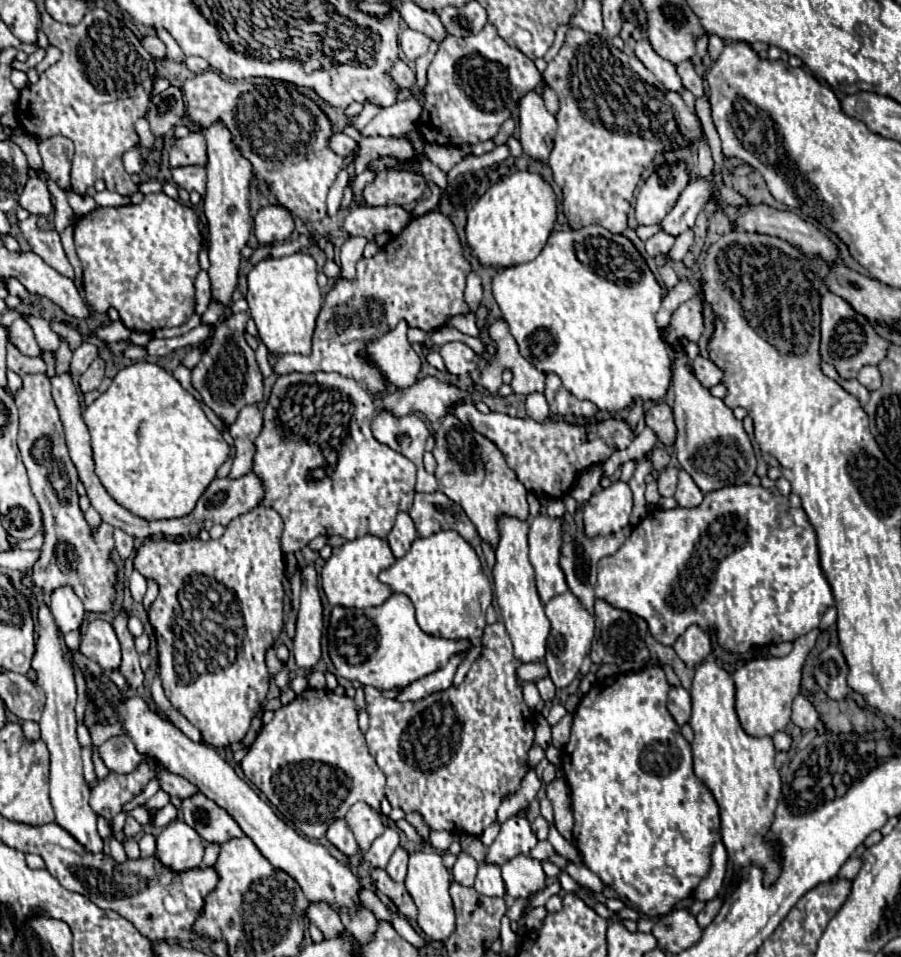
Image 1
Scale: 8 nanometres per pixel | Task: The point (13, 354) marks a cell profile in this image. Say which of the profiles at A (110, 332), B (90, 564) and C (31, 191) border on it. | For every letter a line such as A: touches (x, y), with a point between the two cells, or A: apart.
A: apart
B: touches (33, 373)
C: apart

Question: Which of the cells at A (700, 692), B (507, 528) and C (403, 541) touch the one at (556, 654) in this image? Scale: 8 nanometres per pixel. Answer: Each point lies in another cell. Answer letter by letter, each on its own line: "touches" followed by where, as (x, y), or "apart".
A: apart
B: touches (549, 630)
C: apart

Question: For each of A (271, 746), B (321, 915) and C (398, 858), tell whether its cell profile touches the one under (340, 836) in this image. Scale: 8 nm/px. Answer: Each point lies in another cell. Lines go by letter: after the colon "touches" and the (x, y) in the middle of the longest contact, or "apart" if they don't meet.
A: touches (330, 824)
B: apart
C: apart

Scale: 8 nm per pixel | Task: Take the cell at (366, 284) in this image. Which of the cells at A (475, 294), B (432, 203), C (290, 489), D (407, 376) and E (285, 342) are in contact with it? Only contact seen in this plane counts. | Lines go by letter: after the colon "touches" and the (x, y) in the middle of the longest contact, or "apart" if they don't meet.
A: touches (464, 292)
B: touches (425, 212)
C: touches (334, 372)
D: touches (379, 338)
E: touches (312, 335)

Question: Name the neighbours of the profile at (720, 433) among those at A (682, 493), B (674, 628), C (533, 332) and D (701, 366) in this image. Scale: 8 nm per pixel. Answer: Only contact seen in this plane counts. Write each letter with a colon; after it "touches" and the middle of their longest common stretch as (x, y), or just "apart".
A: touches (692, 480)
B: touches (726, 486)
C: touches (671, 369)
D: touches (697, 378)

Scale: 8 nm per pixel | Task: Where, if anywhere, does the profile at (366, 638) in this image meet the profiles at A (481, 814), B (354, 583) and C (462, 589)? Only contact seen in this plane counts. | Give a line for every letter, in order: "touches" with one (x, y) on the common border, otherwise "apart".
A: touches (373, 686)
B: touches (364, 607)
C: touches (424, 630)

